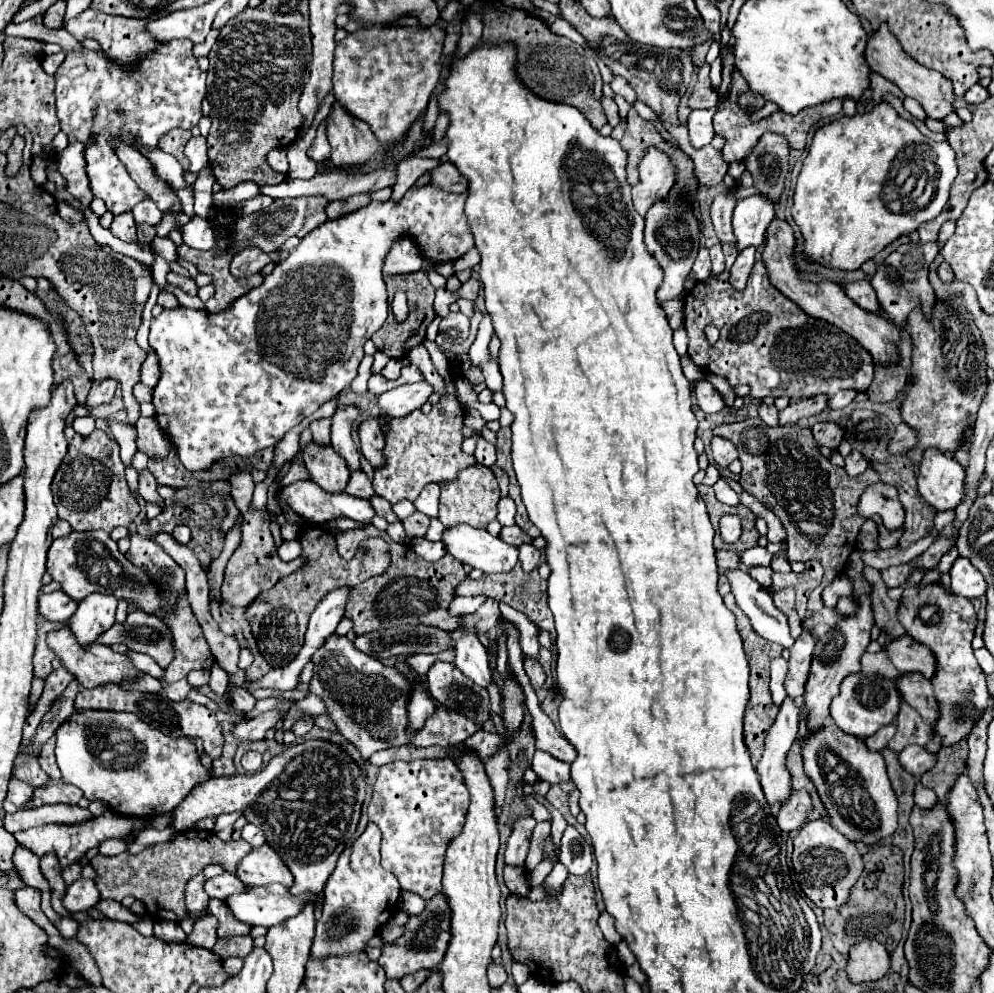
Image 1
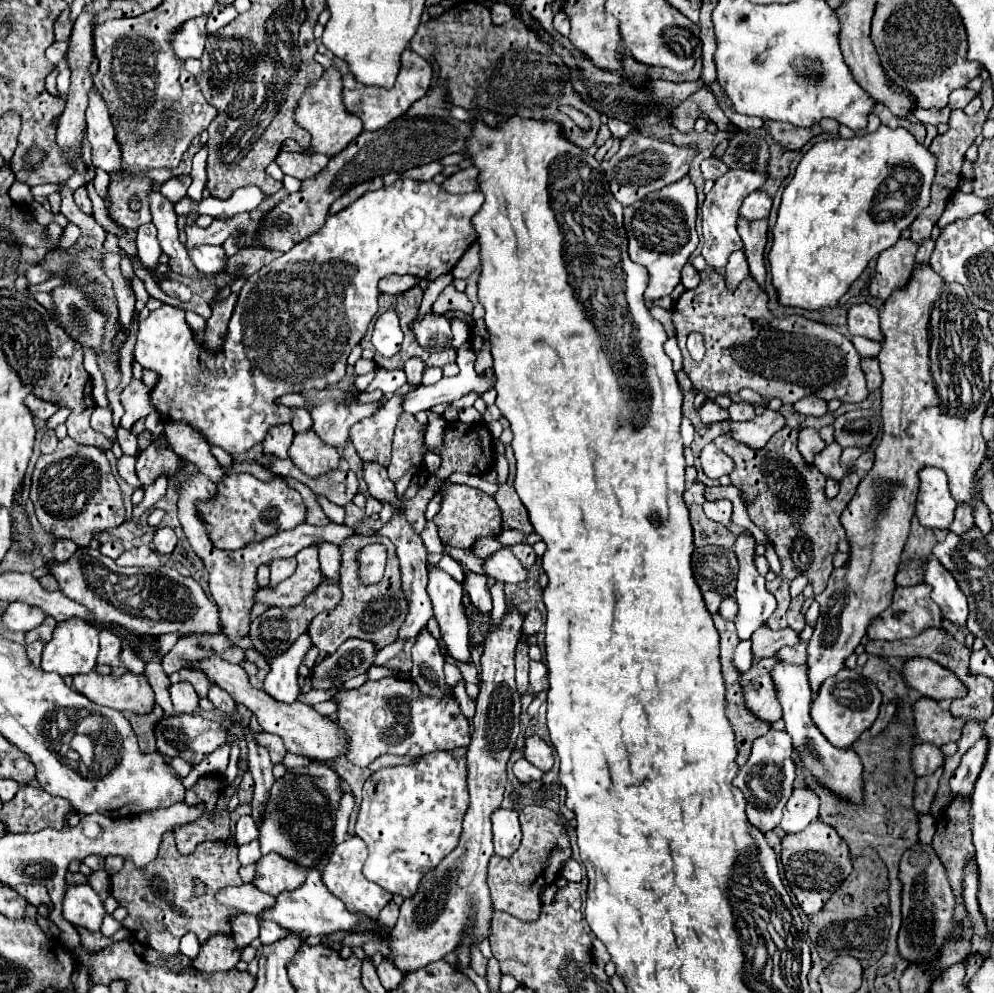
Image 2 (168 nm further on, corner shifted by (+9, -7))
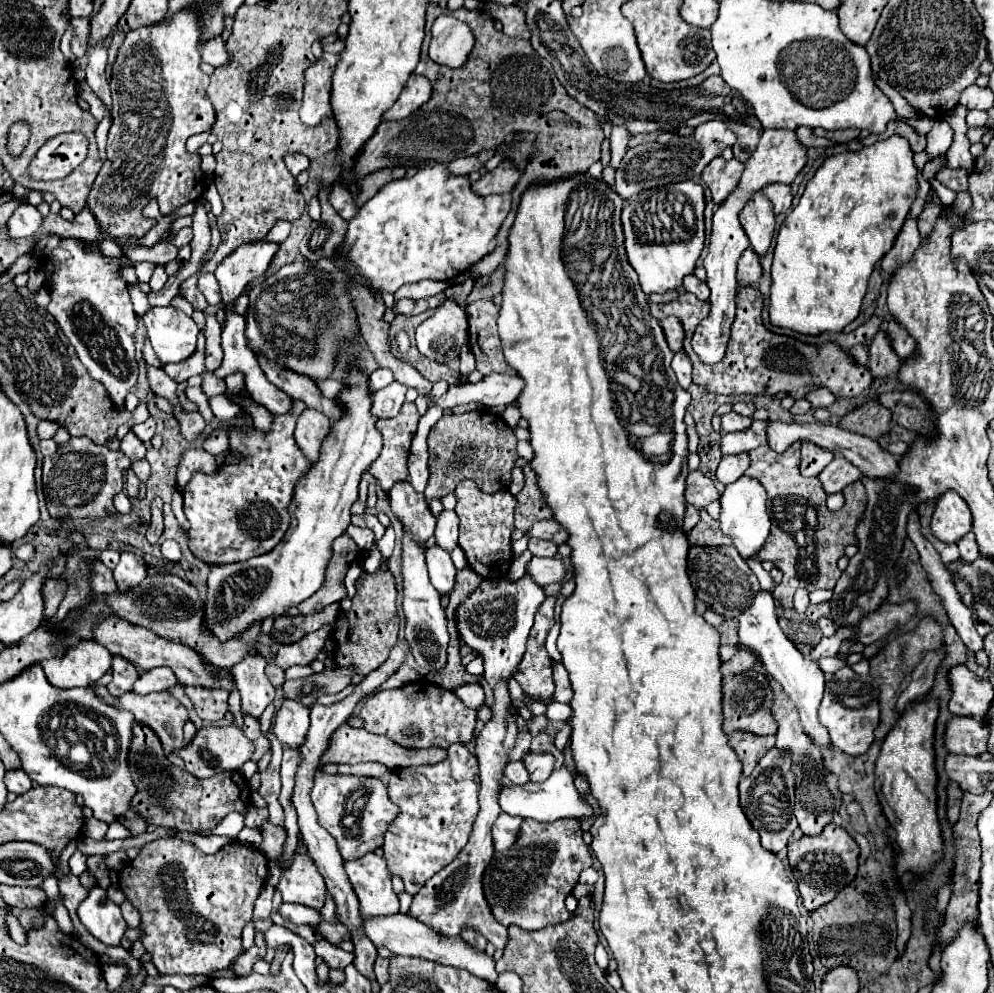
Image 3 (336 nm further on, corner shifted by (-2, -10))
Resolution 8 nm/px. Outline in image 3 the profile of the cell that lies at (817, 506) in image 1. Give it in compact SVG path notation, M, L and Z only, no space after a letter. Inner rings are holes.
M799 441L785 453L753 449L749 451L751 465L745 471L745 475L759 479L769 495L767 507L771 513L771 533L759 551L759 559L773 561L775 567L783 571L783 581L773 589L773 597L781 603L783 609L793 607L793 595L799 587L805 587L807 591L835 587L841 575L837 561L843 555L843 549L855 543L855 527L867 503L863 483L855 481L842 491L845 497L843 507L839 511L829 511L825 505L823 485L819 485L817 479L805 479L799 473L799 449Z

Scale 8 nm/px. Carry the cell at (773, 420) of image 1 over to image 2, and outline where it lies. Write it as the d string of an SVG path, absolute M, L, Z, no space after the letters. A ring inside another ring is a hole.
M732 402L728 412L730 412L730 420L734 422L744 422L748 418L754 418L754 406L750 406L748 402Z

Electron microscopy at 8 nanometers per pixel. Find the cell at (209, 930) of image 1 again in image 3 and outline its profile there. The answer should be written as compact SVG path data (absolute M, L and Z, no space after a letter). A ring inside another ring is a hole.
M253 945L251 949L247 949L245 953L241 953L241 955L233 961L231 971L233 971L237 977L245 977L245 975L249 975L253 963L255 963L257 959L265 957L265 951L267 951L267 949L261 949L261 947L257 947L257 945Z

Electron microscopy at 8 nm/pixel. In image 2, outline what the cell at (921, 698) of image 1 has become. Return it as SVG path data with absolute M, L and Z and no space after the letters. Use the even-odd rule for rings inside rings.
M920 698L914 702L914 720L916 720L916 736L922 742L944 746L948 742L958 742L962 736L964 718L956 718L950 710L942 708L938 702Z

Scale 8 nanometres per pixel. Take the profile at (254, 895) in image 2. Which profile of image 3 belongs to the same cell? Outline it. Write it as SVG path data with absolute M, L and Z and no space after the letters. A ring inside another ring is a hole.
M281 903L279 907L279 915L293 923L293 925L317 925L319 923L319 915L315 909L305 907L305 905L291 905L291 903Z

